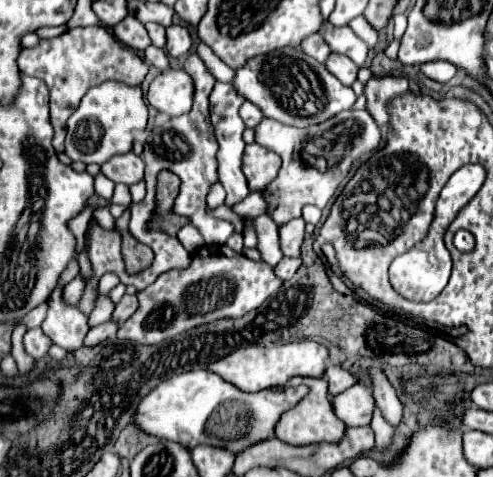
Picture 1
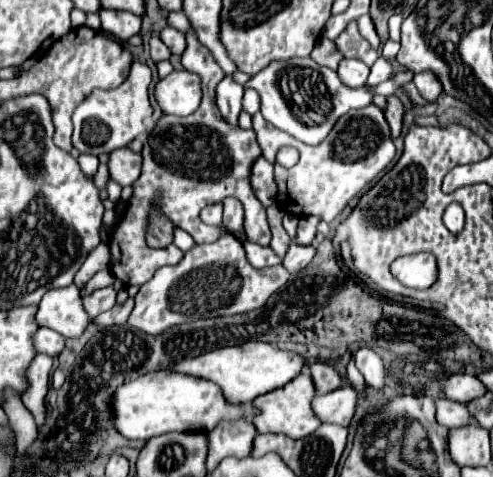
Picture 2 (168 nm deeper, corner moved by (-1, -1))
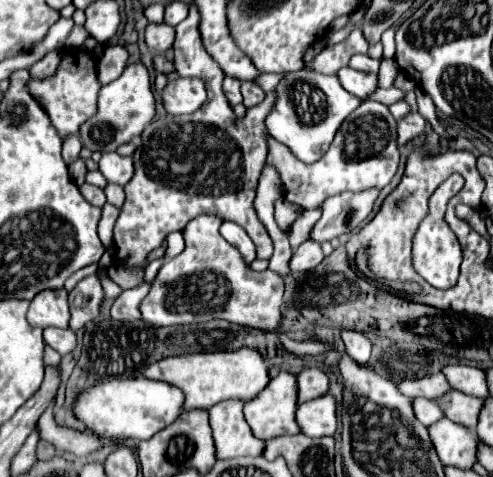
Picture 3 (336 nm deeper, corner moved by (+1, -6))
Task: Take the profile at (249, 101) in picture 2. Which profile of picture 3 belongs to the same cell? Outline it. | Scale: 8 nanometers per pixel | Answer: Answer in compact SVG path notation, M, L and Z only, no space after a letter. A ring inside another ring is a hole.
M244 80L240 86L240 92L244 96L246 108L252 108L264 100L264 90L254 82L254 80Z

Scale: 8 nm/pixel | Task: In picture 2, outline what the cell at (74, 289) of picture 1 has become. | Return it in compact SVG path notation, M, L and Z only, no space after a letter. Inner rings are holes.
M100 243L96 249L90 251L88 259L86 259L84 265L80 267L80 271L76 273L74 285L76 285L78 289L84 289L82 285L86 283L86 279L90 279L92 275L96 275L100 269L110 269L108 263L110 263L110 251L108 251L108 245L106 245L106 243Z

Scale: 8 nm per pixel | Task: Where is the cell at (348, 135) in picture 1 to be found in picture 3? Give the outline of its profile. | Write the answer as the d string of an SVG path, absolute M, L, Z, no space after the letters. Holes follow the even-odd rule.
M364 100L356 108L356 112L352 112L348 120L344 120L328 152L316 164L310 166L300 164L300 160L296 160L288 152L288 148L284 148L284 144L280 146L272 138L268 138L270 146L268 160L272 160L276 168L280 168L280 176L284 180L284 198L288 196L290 202L300 204L304 210L308 210L322 206L322 202L328 196L334 196L336 192L344 190L360 192L364 188L384 188L396 174L400 162L396 136L398 136L398 122L390 114L388 106L374 100Z

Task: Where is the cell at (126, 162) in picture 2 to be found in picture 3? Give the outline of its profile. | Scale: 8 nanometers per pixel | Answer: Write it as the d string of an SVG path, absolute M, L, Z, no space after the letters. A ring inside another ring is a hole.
M116 152L102 154L102 158L98 162L98 168L108 182L114 182L114 184L120 184L120 186L124 186L134 176L132 158L124 158Z

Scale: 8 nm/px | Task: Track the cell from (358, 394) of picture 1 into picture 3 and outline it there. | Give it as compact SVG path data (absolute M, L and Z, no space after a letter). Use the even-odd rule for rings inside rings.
M330 394L308 400L298 406L296 422L300 434L310 438L334 436L336 432L336 400Z

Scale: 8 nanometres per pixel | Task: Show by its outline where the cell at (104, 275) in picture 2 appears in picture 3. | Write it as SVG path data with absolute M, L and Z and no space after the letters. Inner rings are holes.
M96 274L82 278L76 288L70 292L70 330L80 330L86 322L94 320L100 314L100 306L104 300L104 290Z

